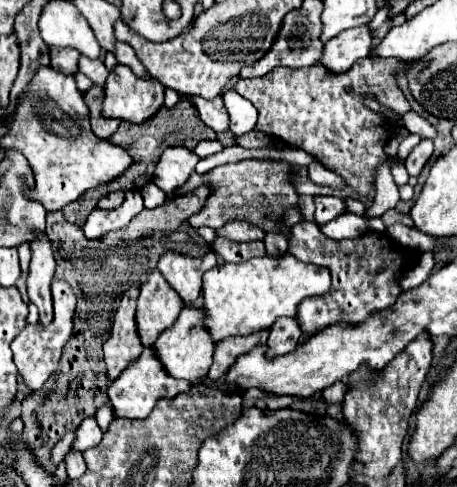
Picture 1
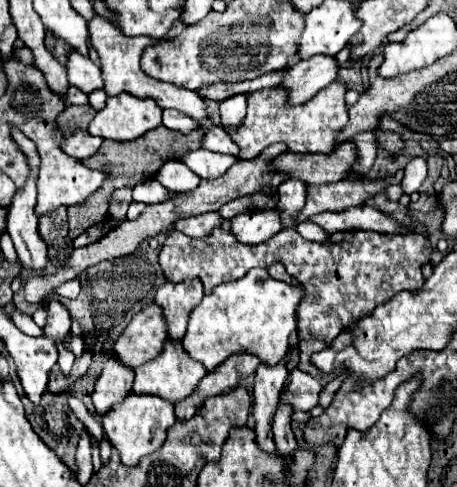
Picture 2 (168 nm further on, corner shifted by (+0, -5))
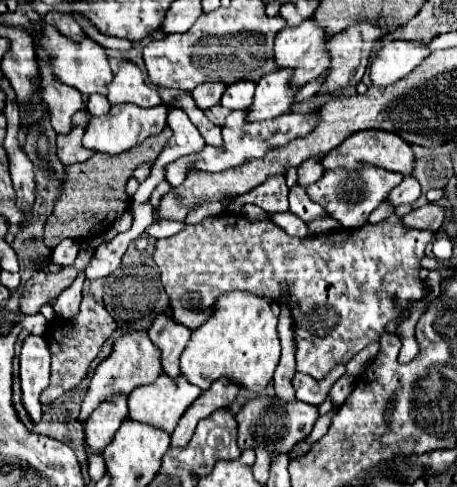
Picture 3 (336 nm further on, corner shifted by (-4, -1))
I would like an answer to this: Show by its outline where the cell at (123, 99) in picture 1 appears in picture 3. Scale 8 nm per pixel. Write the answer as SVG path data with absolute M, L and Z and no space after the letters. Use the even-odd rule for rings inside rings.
M134 103L112 105L106 115L90 119L82 143L88 149L108 153L108 155L118 155L118 153L124 153L124 151L132 149L134 145L142 143L146 137L160 133L164 129L164 125L166 125L166 115L168 115L168 105L162 105L162 103L152 107L152 109L150 107L148 109L136 107Z

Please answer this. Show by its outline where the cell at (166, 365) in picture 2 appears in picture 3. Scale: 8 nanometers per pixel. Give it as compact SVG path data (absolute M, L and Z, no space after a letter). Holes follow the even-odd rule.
M164 371L158 375L156 383L150 383L148 387L136 387L136 391L132 391L132 395L128 397L128 417L134 421L144 421L150 425L156 425L168 433L174 431L178 419L182 417L182 413L194 403L194 399L200 395L200 387L186 383L186 379L180 375L176 379L164 375Z

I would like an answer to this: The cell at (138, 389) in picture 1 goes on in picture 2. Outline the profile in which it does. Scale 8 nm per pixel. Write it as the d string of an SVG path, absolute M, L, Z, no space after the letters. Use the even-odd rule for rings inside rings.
M130 395L130 399L120 403L116 411L108 411L108 415L102 417L106 439L114 449L118 449L120 463L128 467L136 467L144 455L160 449L172 423L176 423L172 403L164 403L164 399L154 399L154 395Z

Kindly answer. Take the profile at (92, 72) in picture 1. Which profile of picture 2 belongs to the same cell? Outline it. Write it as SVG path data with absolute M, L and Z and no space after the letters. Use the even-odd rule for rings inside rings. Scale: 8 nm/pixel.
M78 51L68 53L66 73L68 73L68 83L78 87L80 91L84 91L86 95L104 87L100 67L94 65L90 61L90 57L86 57L86 55L78 53Z

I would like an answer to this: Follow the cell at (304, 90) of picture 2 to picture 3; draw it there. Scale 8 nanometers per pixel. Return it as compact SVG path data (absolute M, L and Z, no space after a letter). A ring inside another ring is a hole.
M278 69L274 73L264 75L254 93L254 103L248 109L250 121L262 121L262 119L274 119L278 115L284 115L290 111L290 107L296 101L296 95L300 89L288 87L288 79L292 79L292 71Z

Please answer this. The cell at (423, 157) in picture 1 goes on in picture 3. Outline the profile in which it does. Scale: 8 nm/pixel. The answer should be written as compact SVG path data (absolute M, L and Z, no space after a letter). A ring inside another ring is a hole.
M406 175L404 181L398 187L394 187L390 191L390 195L388 195L392 205L402 205L402 203L410 203L412 205L418 197L420 197L420 183L412 175Z

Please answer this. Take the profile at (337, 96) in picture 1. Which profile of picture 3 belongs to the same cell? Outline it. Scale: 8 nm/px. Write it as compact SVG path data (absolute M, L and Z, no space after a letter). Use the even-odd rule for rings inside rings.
M310 109L306 113L286 113L280 115L276 119L270 121L256 121L256 123L248 123L246 121L246 111L230 111L230 115L224 121L222 127L222 135L224 135L224 151L218 147L210 147L206 145L200 153L196 155L186 155L180 157L176 161L172 161L166 167L166 181L170 181L172 187L178 187L184 181L184 175L190 167L200 169L200 171L224 171L224 169L232 169L238 167L240 163L246 163L248 159L262 159L262 155L266 155L268 151L282 147L284 143L290 143L296 137L304 137L312 133L312 127L316 127L316 123L320 121L320 115L316 109Z

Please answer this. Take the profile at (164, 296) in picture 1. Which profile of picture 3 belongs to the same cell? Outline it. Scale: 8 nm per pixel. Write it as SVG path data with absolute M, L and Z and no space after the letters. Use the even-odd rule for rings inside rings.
M130 331L128 335L118 337L114 341L110 357L104 359L96 367L96 371L94 371L94 377L90 381L90 387L88 387L88 395L84 397L82 409L80 409L80 421L82 421L82 425L86 423L88 415L92 415L92 411L104 399L108 399L114 393L126 393L128 395L134 387L152 383L158 377L160 371L162 371L162 367L160 367L160 351L156 351L156 345L148 339L146 331Z

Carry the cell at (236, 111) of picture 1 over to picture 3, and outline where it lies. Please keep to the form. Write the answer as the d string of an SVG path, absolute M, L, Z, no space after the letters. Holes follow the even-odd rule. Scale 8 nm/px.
M238 81L228 85L220 105L226 109L248 109L254 99L254 81Z

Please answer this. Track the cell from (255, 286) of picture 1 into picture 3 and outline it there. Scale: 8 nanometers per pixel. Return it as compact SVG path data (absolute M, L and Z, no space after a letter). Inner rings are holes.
M250 291L220 295L212 307L210 319L192 333L190 343L180 357L180 371L200 389L208 389L212 381L226 377L258 393L272 381L278 367L280 339L276 327L278 311L270 297L252 295Z

